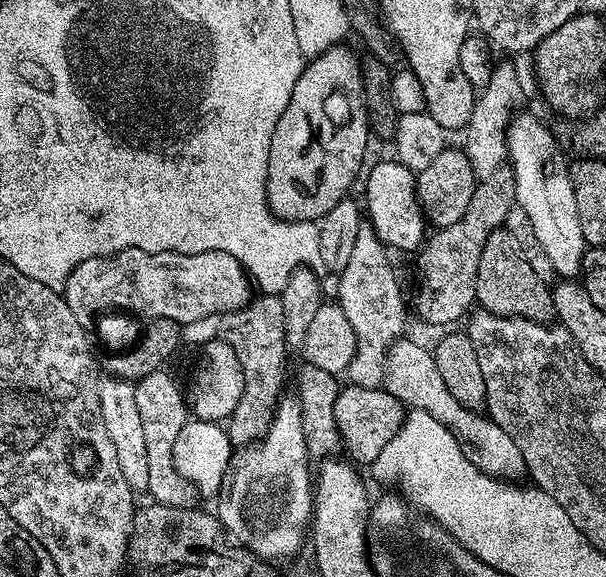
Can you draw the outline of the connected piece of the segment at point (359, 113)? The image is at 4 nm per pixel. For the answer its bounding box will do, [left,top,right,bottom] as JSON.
[267,43,369,222]

